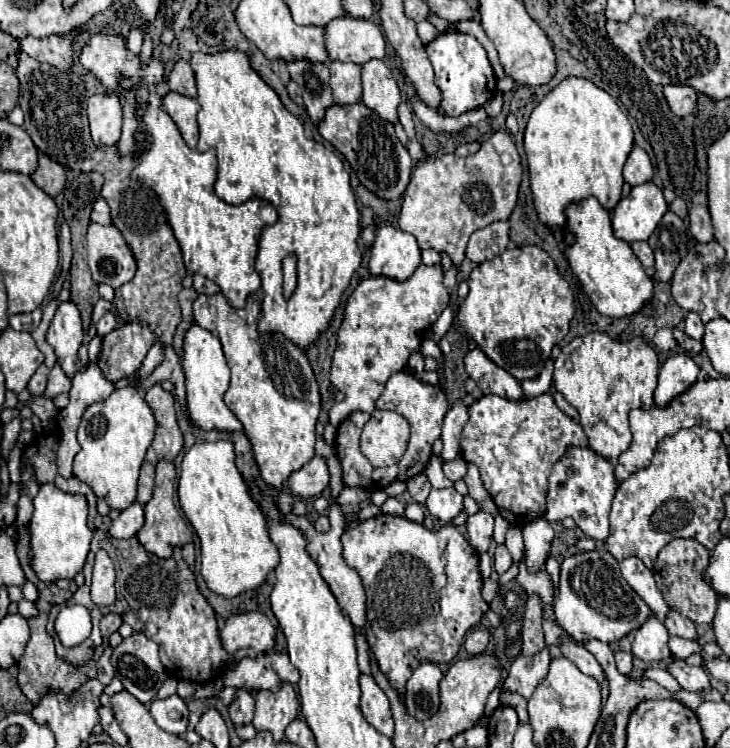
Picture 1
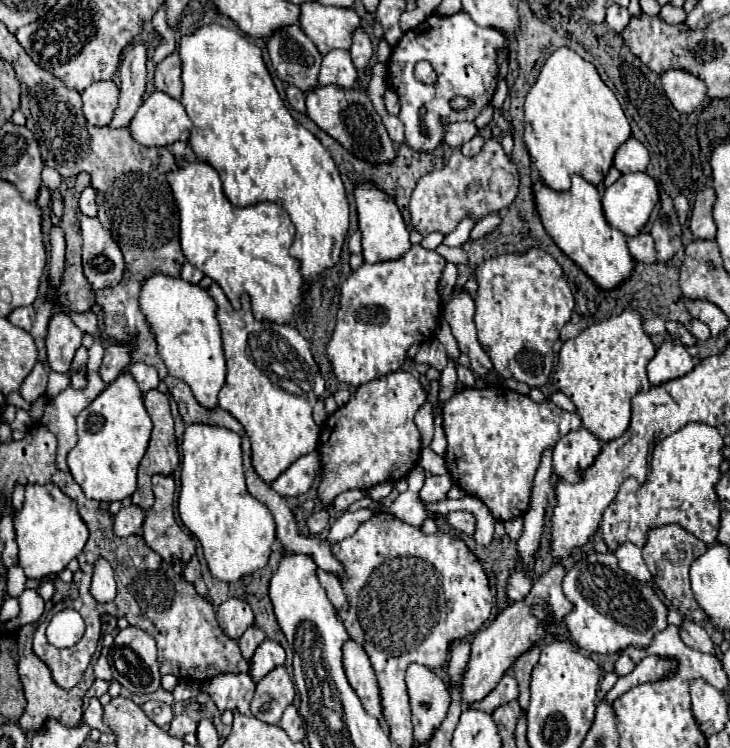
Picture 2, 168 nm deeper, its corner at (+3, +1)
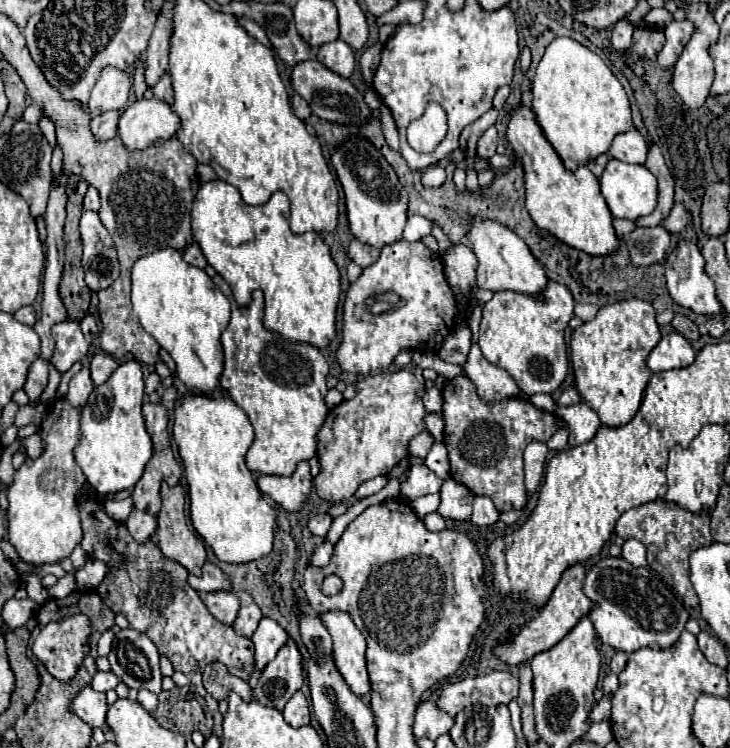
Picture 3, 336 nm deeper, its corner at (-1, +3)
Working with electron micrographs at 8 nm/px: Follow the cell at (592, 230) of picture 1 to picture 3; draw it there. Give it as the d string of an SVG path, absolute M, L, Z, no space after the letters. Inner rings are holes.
M520 106L512 112L508 124L508 140L514 146L514 154L520 156L526 174L526 208L538 228L548 230L564 244L584 250L592 256L608 256L618 250L618 236L612 224L612 212L600 194L598 178L580 166L576 172L566 172L558 154L544 138L534 112Z

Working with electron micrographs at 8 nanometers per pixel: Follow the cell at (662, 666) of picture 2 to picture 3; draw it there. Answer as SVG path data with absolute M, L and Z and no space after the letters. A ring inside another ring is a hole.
M606 694L594 708L590 714L592 722L600 722L600 720L608 720L610 718L610 708L612 708L612 696Z

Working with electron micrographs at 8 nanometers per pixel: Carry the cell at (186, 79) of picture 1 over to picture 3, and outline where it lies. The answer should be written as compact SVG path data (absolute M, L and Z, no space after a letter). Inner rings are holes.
M166 72L164 76L160 76L158 84L154 86L154 98L166 100L168 104L174 102L174 90L172 90L172 78L170 78L170 72Z

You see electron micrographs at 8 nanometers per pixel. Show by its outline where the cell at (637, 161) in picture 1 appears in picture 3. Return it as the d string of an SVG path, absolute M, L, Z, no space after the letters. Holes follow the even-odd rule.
M636 128L618 134L610 146L610 156L628 164L644 164L646 154L648 154L648 144Z

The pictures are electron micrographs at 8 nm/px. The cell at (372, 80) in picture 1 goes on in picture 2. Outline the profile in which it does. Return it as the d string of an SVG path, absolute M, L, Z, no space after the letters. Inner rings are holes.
M360 26L352 32L352 46L350 46L350 56L352 56L352 62L356 66L358 72L364 72L366 70L366 64L368 60L372 58L372 44L370 44L370 36L366 34L366 30Z

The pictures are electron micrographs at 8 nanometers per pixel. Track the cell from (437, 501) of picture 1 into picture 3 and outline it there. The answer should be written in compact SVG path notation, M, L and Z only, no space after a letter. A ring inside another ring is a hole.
M424 464L422 466L410 466L406 480L402 482L400 492L404 496L408 496L410 500L426 496L426 494L434 494L442 488L442 478L438 478L432 470L428 470Z

